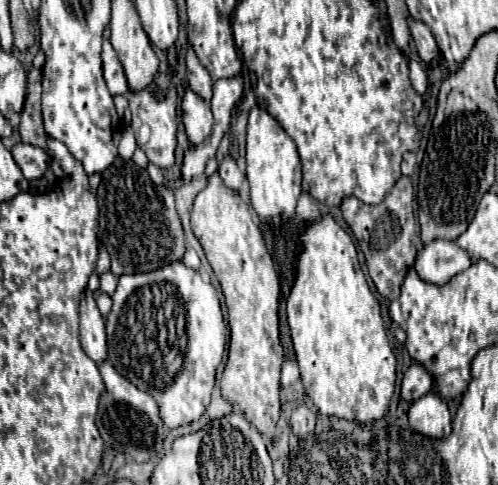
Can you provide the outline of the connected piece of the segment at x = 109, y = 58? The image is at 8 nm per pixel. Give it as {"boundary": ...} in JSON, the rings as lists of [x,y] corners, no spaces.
{"boundary":[[[104,40],[104,46],[102,46],[102,68],[104,68],[104,78],[106,78],[110,94],[112,96],[126,94],[126,90],[128,90],[126,74],[124,74],[124,68],[122,68],[120,60],[114,54],[114,48],[112,48],[110,40]]]}

